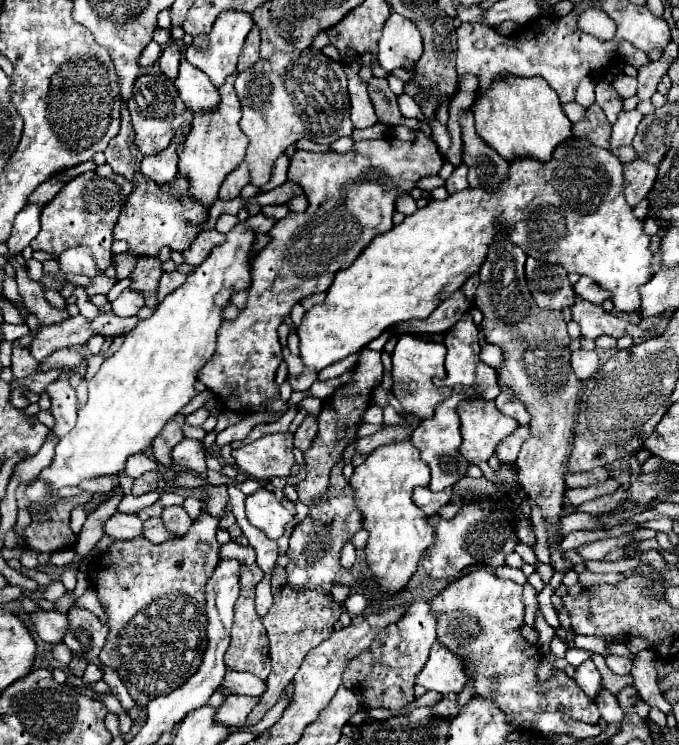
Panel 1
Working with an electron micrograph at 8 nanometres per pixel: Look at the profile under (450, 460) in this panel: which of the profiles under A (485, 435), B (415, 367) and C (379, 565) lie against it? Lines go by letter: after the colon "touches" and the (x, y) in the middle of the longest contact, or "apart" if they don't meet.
A: touches (460, 431)
B: touches (436, 405)
C: touches (422, 460)

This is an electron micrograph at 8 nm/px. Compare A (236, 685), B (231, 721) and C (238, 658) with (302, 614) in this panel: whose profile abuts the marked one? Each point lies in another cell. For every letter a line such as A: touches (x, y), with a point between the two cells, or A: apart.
A: touches (265, 690)
B: touches (249, 713)
C: touches (268, 647)

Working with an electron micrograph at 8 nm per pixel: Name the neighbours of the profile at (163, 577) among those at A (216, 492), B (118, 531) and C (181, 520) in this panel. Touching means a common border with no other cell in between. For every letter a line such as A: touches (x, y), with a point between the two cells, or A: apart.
A: touches (221, 512)
B: touches (130, 539)
C: touches (186, 533)

